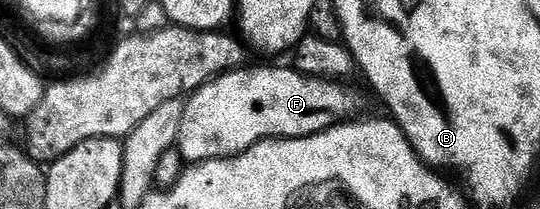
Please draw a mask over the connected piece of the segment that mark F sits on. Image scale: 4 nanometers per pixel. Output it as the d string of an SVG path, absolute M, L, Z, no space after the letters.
M260 66L257 70L248 70L249 68L241 68L239 70L230 70L223 74L217 74L216 77L205 83L199 90L191 95L192 99L187 99L184 107L184 115L180 124L180 136L178 139L178 150L184 153L185 163L195 164L210 158L229 158L232 155L240 154L244 150L248 150L256 142L260 142L268 138L300 138L309 134L316 134L322 130L327 130L337 120L347 119L349 116L356 116L360 110L360 94L356 90L351 90L348 86L343 86L343 81L329 80L323 76L313 76L310 74L302 74L295 68L283 70L280 66Z

